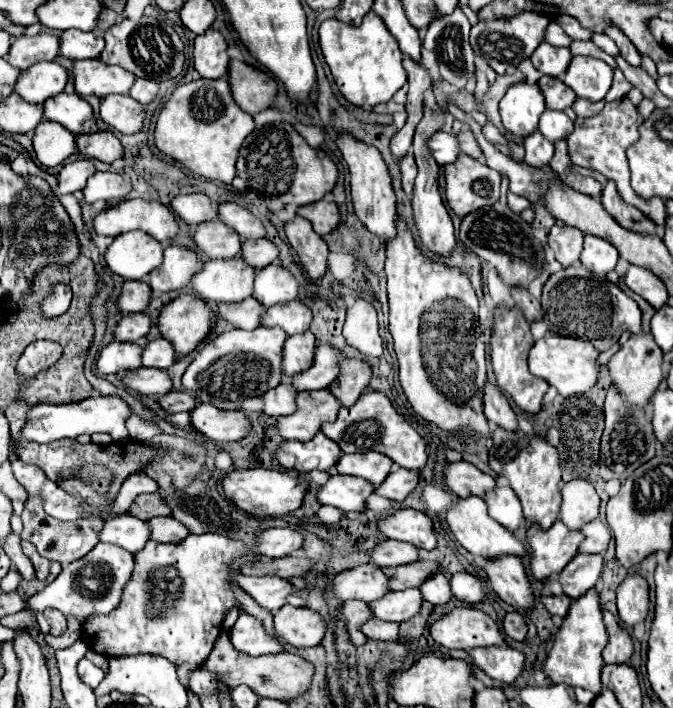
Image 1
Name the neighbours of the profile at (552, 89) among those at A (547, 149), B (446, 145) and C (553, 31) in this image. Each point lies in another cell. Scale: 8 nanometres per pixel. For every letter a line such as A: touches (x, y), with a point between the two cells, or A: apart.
A: apart
B: apart
C: apart

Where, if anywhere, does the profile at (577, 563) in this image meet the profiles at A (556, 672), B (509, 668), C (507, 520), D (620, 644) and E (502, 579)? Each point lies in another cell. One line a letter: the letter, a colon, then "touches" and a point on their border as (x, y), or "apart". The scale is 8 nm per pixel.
A: touches (583, 593)
B: apart
C: apart
D: apart
E: apart

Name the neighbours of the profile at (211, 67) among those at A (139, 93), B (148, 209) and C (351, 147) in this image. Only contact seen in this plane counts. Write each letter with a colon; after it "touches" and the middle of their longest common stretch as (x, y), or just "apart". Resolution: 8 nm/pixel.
A: apart
B: apart
C: apart

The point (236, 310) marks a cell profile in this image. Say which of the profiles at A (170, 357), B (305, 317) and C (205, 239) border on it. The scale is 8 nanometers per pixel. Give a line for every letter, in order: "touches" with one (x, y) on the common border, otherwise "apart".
A: apart
B: touches (260, 316)
C: apart

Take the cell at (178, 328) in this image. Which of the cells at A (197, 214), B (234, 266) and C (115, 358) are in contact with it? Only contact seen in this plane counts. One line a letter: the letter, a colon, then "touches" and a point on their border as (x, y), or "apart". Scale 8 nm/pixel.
A: apart
B: touches (200, 298)
C: apart

